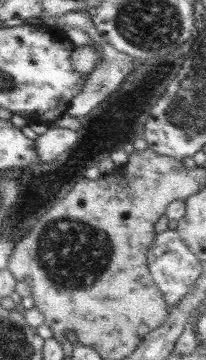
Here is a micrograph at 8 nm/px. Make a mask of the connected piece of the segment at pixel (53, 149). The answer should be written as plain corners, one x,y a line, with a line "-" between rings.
48,128
46,133
38,136
36,141
36,153
40,155
40,162
56,162
66,150
72,148
78,140
78,131
66,128

